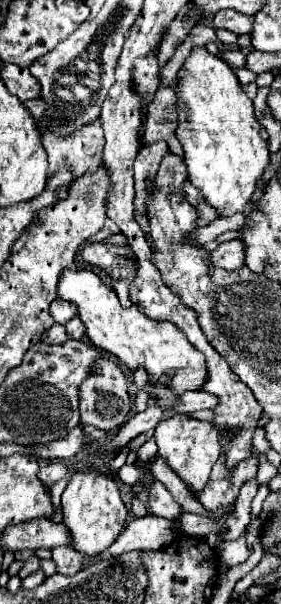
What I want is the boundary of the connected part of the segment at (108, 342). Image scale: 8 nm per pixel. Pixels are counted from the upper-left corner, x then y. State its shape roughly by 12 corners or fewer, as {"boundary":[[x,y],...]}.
{"boundary":[[64,271],[86,335],[148,383],[202,389],[202,353],[170,321],[124,309],[94,271]]}

